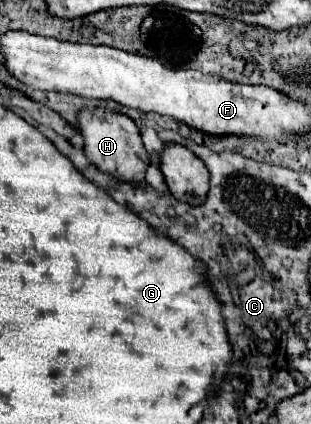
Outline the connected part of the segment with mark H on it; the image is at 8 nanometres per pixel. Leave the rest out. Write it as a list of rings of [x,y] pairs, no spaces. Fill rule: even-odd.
[[[91,108],[91,110],[79,110],[77,114],[79,122],[79,134],[83,136],[83,150],[85,156],[103,172],[113,174],[115,178],[123,178],[133,184],[145,182],[145,170],[149,166],[149,154],[141,142],[139,128],[135,122],[119,114],[115,110],[101,110],[101,108]]]

